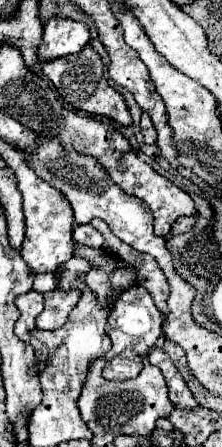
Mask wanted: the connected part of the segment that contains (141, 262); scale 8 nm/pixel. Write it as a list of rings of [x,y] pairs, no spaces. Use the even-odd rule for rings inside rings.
[[[93,218],[91,220],[91,226],[97,228],[103,236],[105,236],[105,244],[103,248],[109,250],[109,252],[115,252],[117,256],[121,256],[123,260],[131,262],[133,266],[137,266],[137,284],[143,286],[145,290],[149,290],[149,294],[153,296],[157,308],[165,314],[167,312],[167,278],[163,276],[159,264],[155,264],[155,258],[151,254],[145,254],[145,252],[139,252],[127,244],[123,244],[121,240],[117,240],[111,230],[107,228],[107,224],[99,218]]]

